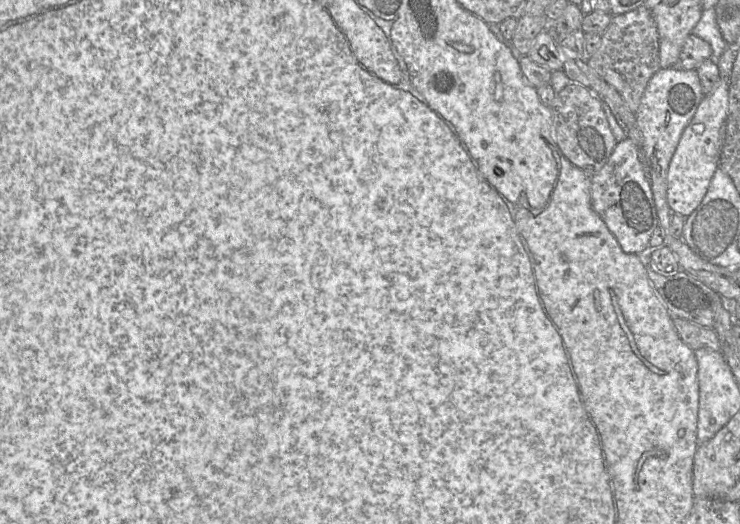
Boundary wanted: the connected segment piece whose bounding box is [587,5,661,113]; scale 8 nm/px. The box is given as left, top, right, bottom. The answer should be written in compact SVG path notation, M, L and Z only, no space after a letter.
M642 5L635 10L613 15L609 26L601 34L599 48L587 59L587 64L607 84L616 89L631 112L636 113L649 80L661 68L659 35L655 21L646 6Z

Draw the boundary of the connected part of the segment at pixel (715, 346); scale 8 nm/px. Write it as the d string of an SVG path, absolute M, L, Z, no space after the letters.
M672 317L672 321L681 340L693 351L701 348L721 351L720 342L714 329L679 317Z

